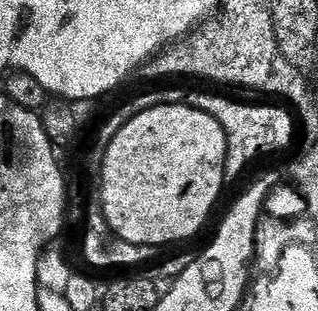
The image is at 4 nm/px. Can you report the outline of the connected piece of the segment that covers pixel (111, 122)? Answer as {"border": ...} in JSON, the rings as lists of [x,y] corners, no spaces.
{"border":[[[154,90],[151,94],[136,95],[131,102],[124,103],[119,110],[112,111],[103,120],[102,127],[99,128],[98,135],[94,138],[94,147],[88,151],[89,157],[103,158],[108,144],[116,136],[116,132],[120,132],[120,128],[124,128],[124,124],[128,124],[128,120],[140,116],[140,112],[144,112],[148,108],[165,105],[191,106],[208,112],[212,116],[216,116],[216,120],[220,120],[220,128],[224,128],[228,140],[226,180],[230,184],[233,184],[261,154],[274,154],[277,150],[284,149],[294,138],[295,115],[285,105],[249,106],[246,102],[233,102],[232,99],[225,98],[222,94],[205,94],[202,90]]]}

